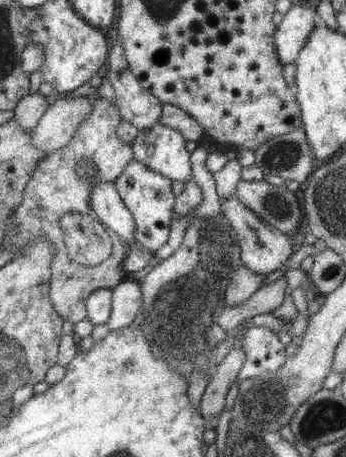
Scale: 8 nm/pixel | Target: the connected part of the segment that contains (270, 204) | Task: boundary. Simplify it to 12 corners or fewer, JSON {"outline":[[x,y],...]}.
{"outline":[[240,180],[244,208],[288,234],[302,221],[306,180],[294,192]]}

